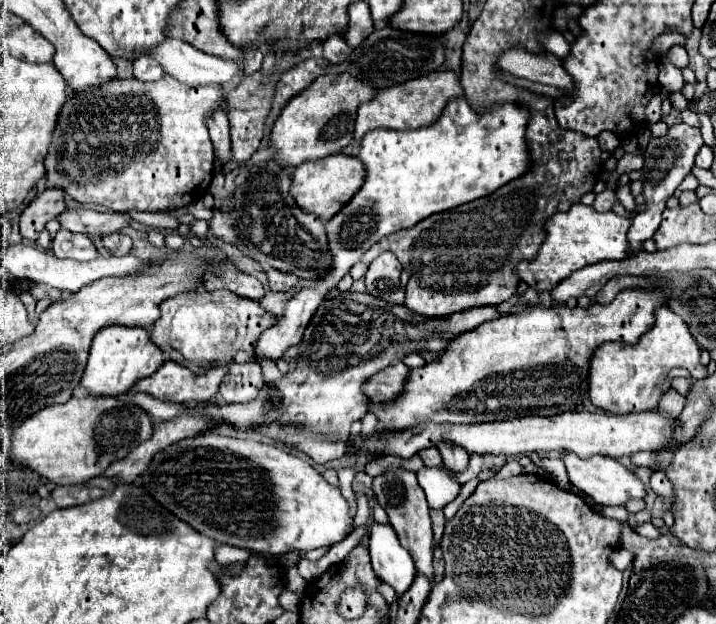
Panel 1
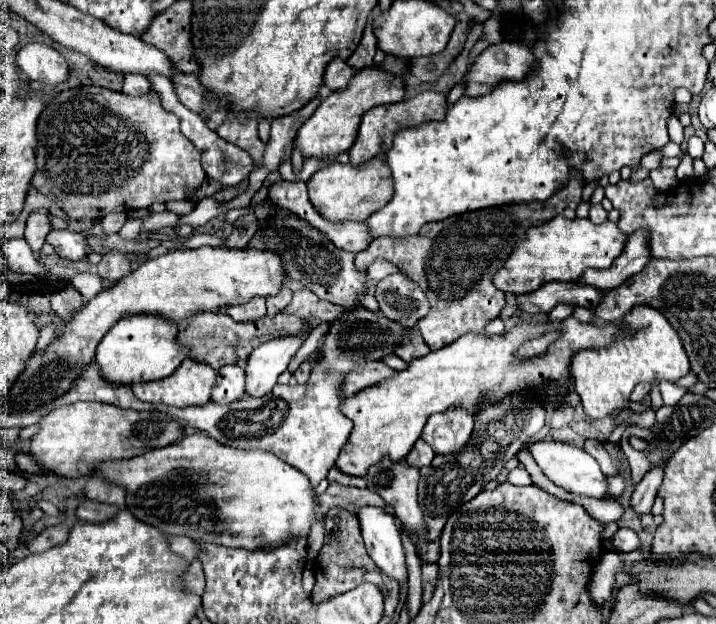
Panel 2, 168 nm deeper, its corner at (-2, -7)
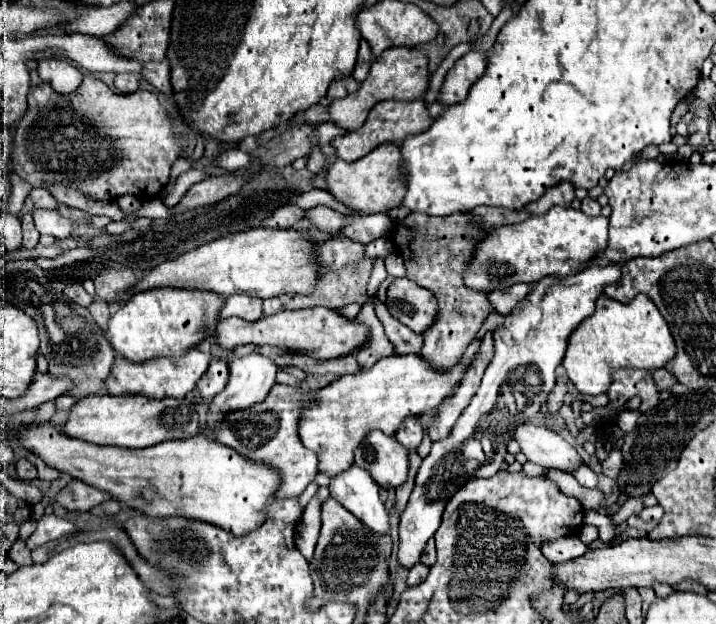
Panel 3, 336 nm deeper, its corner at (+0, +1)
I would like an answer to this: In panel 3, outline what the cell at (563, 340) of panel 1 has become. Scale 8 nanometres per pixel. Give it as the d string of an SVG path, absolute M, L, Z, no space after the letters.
M393 354L383 358L371 370L361 370L355 376L343 376L315 392L315 404L311 404L311 408L303 412L303 420L299 420L303 446L317 452L319 472L335 476L353 464L355 448L373 428L393 436L405 418L421 416L429 408L439 406L463 374L463 364L457 364L449 372L439 372L417 354Z

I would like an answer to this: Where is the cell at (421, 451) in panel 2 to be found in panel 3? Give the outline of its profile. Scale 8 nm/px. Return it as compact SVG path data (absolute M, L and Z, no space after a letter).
M411 418L411 420L403 420L403 424L397 428L395 438L411 450L417 450L417 446L421 444L423 438L423 428L419 424L419 418Z

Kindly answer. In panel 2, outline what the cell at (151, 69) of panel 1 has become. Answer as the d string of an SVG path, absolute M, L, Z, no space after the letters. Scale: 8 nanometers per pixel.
M125 74L125 84L123 84L123 92L125 94L141 96L141 94L147 94L149 90L151 90L151 80L147 76Z

